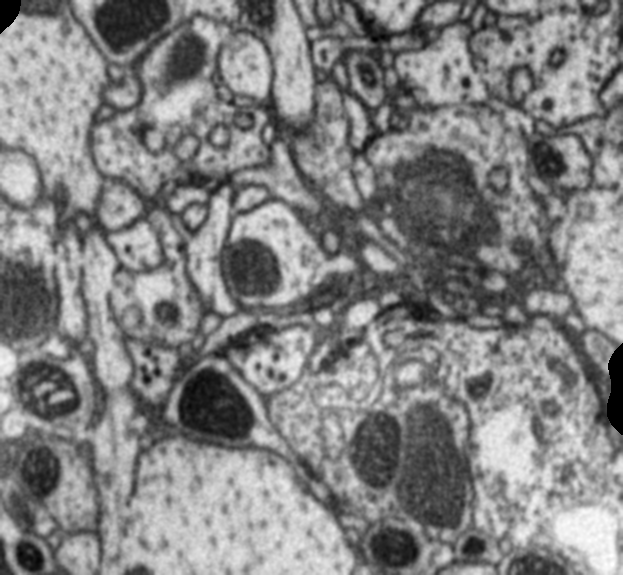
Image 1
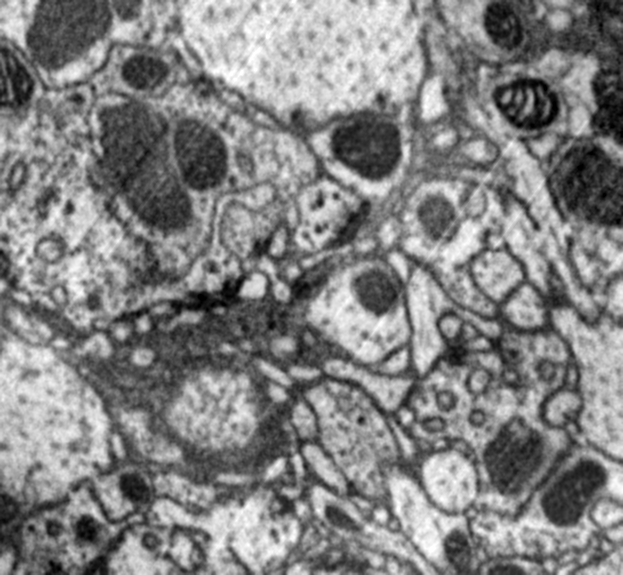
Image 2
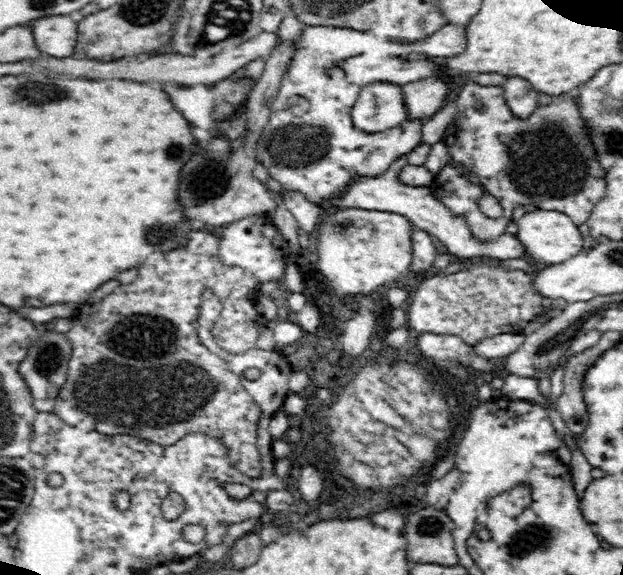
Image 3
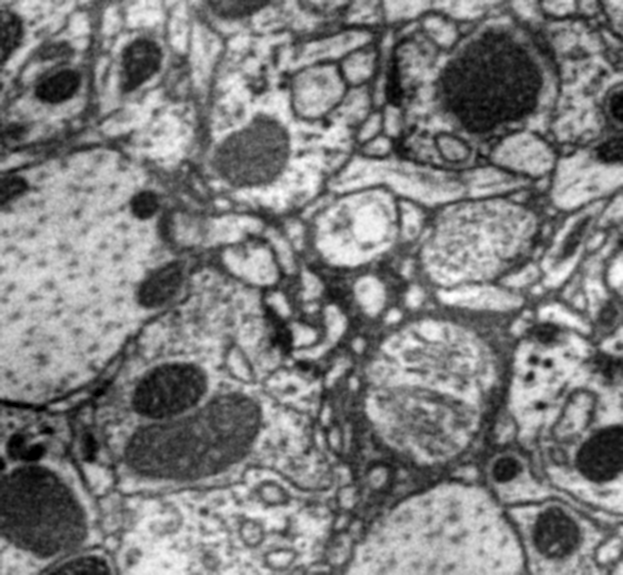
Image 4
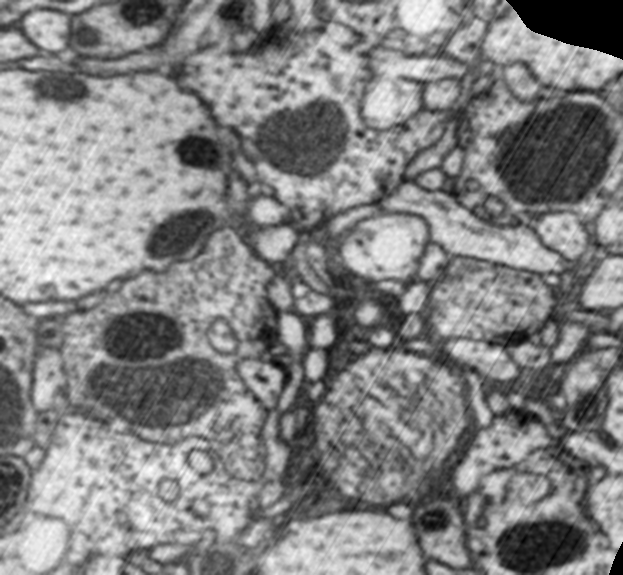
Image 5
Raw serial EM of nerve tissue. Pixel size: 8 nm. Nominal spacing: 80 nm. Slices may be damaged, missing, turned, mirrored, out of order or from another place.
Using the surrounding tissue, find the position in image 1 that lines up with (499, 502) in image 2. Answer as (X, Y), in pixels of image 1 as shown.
(204, 24)

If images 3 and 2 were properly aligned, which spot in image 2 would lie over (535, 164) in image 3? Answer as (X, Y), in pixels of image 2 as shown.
(514, 444)

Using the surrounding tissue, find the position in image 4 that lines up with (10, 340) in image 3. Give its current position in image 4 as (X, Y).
(45, 438)

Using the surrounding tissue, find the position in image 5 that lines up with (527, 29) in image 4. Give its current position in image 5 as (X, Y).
(604, 121)

